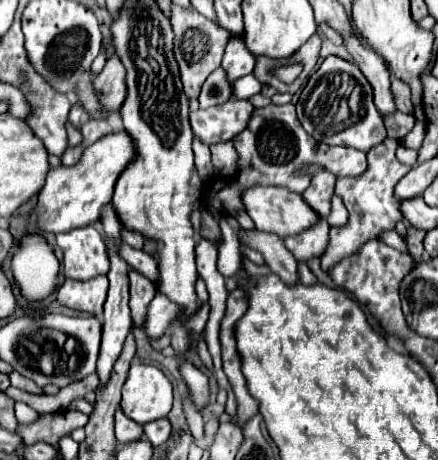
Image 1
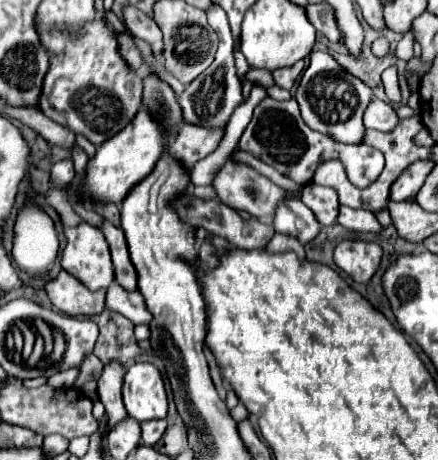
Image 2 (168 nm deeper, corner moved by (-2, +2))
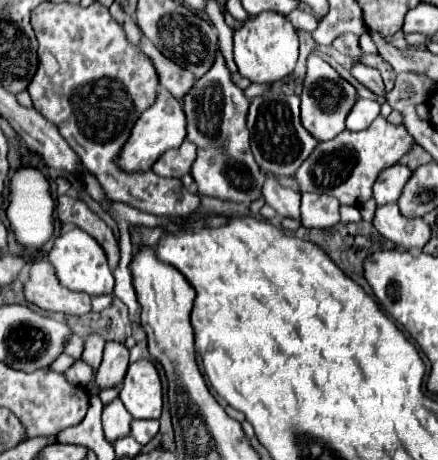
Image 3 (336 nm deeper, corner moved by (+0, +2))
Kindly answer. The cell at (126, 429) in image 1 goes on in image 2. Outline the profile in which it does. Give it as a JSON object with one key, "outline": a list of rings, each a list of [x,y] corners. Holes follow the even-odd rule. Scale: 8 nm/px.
{"outline":[[[112,362],[112,364],[104,366],[104,372],[102,372],[100,382],[98,382],[100,402],[106,408],[110,428],[114,428],[116,424],[120,424],[122,420],[128,418],[128,412],[122,404],[122,394],[120,394],[122,378],[124,378],[124,366],[120,366],[118,362]]]}

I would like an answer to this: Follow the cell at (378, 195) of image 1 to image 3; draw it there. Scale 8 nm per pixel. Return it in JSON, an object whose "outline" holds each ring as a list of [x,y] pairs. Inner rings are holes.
{"outline":[[[378,116],[366,130],[344,130],[336,138],[320,142],[292,178],[296,180],[300,192],[328,194],[338,198],[340,204],[362,206],[368,198],[372,198],[372,184],[376,182],[376,176],[384,168],[396,164],[412,148],[412,144],[414,140],[408,136],[408,132],[404,132],[402,124],[392,126]]]}

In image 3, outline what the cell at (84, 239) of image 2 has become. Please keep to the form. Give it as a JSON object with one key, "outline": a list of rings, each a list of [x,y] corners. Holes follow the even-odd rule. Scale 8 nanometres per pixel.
{"outline":[[[74,228],[54,240],[48,260],[54,266],[56,278],[60,280],[60,284],[64,288],[70,288],[74,292],[86,292],[90,296],[112,294],[112,290],[114,290],[114,276],[108,266],[108,260],[104,256],[104,250],[100,248],[100,244],[96,244],[96,240],[92,240],[92,236],[88,236],[86,232],[78,232],[78,228]]]}

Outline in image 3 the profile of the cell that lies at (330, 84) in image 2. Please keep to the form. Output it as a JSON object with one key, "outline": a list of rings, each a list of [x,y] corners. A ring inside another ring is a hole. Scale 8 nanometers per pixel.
{"outline":[[[312,54],[308,58],[308,72],[302,82],[300,98],[302,98],[302,104],[300,104],[302,126],[318,142],[324,142],[324,140],[332,140],[336,134],[340,134],[344,130],[344,120],[346,120],[348,112],[352,110],[358,96],[356,96],[356,90],[344,78],[340,78],[330,64],[326,64],[320,56]]]}

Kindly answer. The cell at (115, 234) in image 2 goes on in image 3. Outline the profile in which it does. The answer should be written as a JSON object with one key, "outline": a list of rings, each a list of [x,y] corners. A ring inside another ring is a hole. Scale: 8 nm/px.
{"outline":[[[68,194],[58,196],[56,214],[62,224],[66,224],[66,222],[74,224],[76,228],[88,232],[94,240],[98,240],[98,244],[104,248],[104,252],[108,256],[110,268],[116,268],[118,258],[120,258],[120,250],[118,250],[118,244],[116,244],[112,230],[80,198],[74,198]]]}

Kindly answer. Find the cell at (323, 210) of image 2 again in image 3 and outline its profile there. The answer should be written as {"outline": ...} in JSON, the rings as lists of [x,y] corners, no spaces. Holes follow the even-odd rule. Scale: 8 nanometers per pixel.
{"outline":[[[302,194],[302,226],[330,228],[340,222],[338,200],[328,194]]]}

